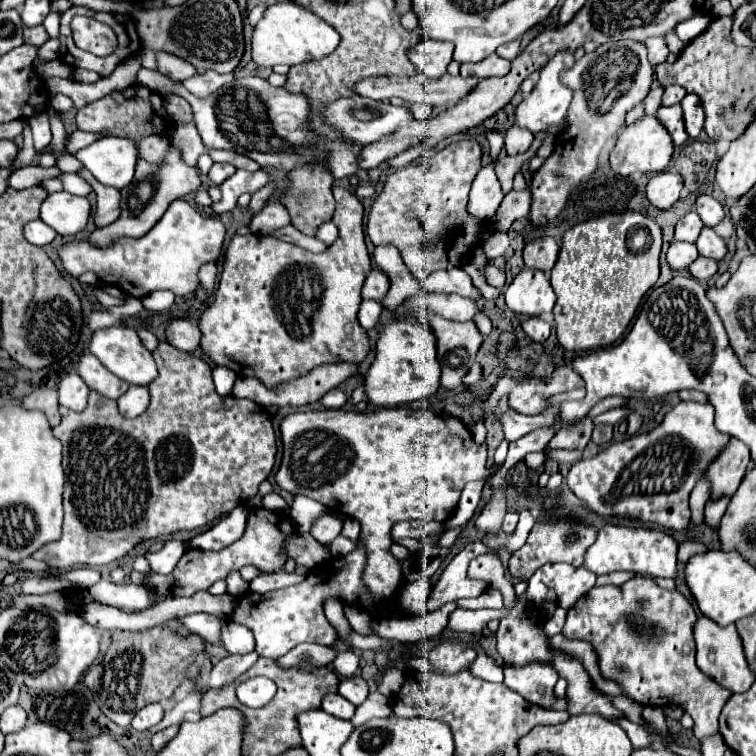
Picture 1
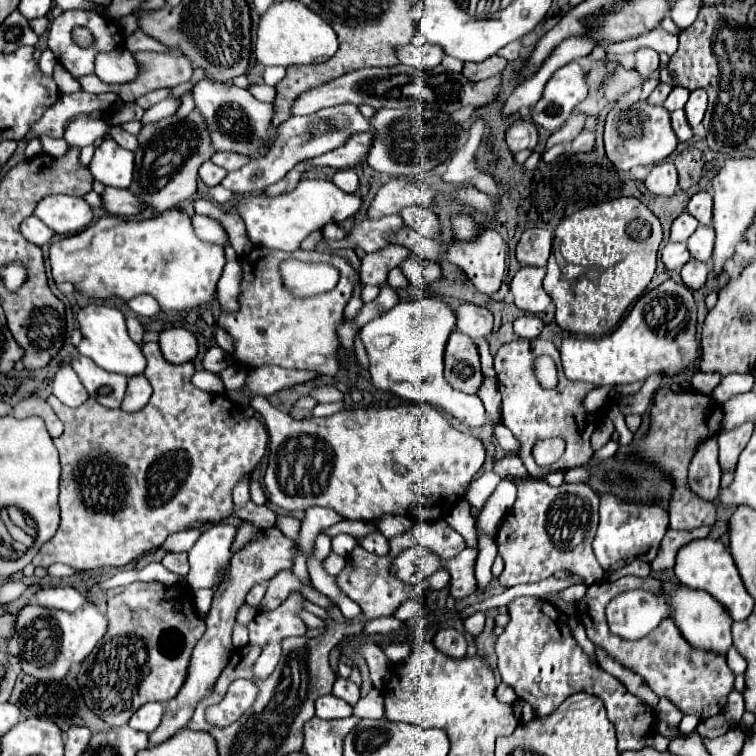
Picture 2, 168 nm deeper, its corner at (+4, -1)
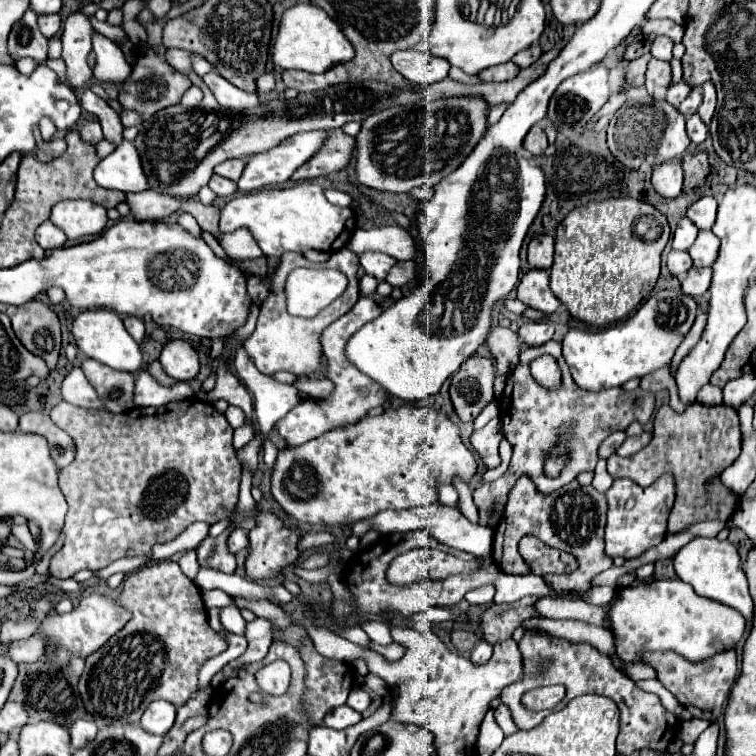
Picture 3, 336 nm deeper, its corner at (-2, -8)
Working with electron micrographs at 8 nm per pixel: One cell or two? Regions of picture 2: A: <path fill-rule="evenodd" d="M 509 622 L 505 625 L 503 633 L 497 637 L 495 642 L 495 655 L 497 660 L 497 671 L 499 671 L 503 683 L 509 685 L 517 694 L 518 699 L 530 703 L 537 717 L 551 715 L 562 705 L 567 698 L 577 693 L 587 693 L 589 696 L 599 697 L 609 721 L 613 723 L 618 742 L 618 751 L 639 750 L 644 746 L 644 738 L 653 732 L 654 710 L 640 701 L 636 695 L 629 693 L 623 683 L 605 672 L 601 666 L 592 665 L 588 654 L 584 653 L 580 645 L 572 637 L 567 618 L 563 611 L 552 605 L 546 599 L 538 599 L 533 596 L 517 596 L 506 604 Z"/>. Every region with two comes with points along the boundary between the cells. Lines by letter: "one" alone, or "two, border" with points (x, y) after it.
A: one

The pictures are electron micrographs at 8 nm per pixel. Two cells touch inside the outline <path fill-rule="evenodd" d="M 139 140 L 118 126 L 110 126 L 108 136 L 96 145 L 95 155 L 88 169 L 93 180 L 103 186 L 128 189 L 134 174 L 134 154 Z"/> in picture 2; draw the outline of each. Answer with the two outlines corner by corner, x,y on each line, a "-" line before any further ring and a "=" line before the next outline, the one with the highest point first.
110,126
108,136
113,138
115,142
121,145
121,147
124,147
124,149
132,151
133,154
139,150
140,144
137,136
132,135
125,130
121,130
118,126
=
109,136
96,145
88,169
103,186
128,189
134,174
134,154

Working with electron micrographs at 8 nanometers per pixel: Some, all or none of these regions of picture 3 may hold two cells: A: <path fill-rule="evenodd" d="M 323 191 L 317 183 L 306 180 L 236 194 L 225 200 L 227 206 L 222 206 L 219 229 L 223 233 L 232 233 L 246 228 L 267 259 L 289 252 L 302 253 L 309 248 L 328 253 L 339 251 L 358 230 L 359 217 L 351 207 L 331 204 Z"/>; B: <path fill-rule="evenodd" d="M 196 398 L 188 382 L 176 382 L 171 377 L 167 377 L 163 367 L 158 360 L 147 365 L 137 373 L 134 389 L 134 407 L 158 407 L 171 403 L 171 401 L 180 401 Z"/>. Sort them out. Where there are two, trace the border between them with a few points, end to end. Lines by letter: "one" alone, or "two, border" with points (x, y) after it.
A: one
B: two, border (145, 369), (161, 383), (171, 384), (175, 381)

